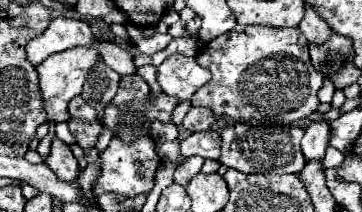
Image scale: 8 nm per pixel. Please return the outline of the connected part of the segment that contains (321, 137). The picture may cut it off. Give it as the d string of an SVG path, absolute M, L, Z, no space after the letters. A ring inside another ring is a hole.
M312 122L306 128L306 134L302 138L302 152L306 156L306 160L312 158L324 158L324 152L328 148L328 130L330 122Z

